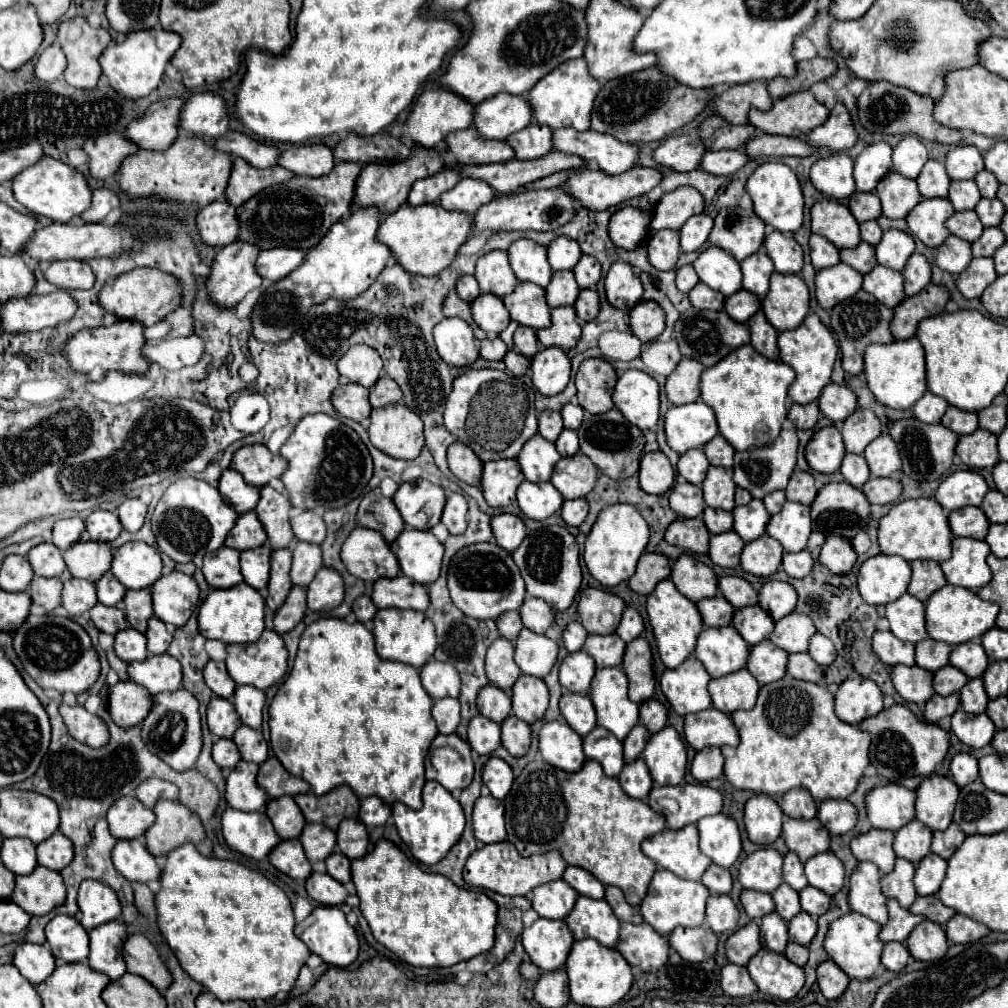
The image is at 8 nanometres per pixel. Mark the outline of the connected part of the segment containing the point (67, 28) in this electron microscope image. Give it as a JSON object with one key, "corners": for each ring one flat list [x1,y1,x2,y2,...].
{"corners":[[75,17,59,25,57,43,67,55,65,81,79,89,93,89,99,81,99,55,111,43,111,35,103,27,91,27,87,19]]}

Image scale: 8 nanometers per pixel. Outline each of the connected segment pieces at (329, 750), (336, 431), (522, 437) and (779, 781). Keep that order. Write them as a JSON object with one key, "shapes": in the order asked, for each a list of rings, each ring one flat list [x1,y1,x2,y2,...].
{"shapes":[[[321,617,321,619,313,621,309,627,305,627,305,631,301,633,295,665,293,665,289,677,285,679,285,683,281,685,281,689,277,691,277,695,273,697,273,701,269,705,271,747,273,747,273,753,277,755,277,759,283,763,283,767,289,773,293,773,295,777,305,779,311,785,315,795,323,795,323,793,331,791,333,787,347,783,355,791,355,795,361,797,361,799,377,795,383,801,387,801,389,805,401,801,411,809,419,809,421,807,421,789,425,785,425,755,431,747,433,737,437,735,437,725,435,725,435,719,431,717,431,705,433,705,433,699,423,689,421,679,419,679,419,671,411,665,405,665,405,663,393,663,393,661,379,659,379,655,375,651,373,633,367,625,363,625,359,621,357,623,347,623,347,621,341,621,337,617]],[[325,413,305,415,279,453,289,461,289,469,281,479,291,493,293,507,301,509,335,509,347,505,363,491,373,475,373,461,361,437,351,427]],[[467,369,453,381,445,407,445,427,469,445,483,463,515,459,525,441,537,433,535,389,505,371]],[[785,675,775,683,763,685,757,705,749,711,735,711,731,719,741,735,741,743,737,747,721,747,721,751,725,757,725,777,735,789,783,795,789,789,803,787,815,797,817,803,825,799,847,799,857,789,857,783,869,765,869,733,863,733,861,729,837,719,833,711,833,695,817,683,799,681]]]}

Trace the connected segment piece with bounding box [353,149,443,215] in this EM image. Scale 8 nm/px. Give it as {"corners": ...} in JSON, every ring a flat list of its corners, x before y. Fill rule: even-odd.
{"corners":[[415,149,407,161,387,163,387,165,365,165,357,177,353,207,377,207,381,215,389,215,407,201,407,195,415,181,431,177,441,169,443,169,443,159,439,155,429,155,425,149]]}

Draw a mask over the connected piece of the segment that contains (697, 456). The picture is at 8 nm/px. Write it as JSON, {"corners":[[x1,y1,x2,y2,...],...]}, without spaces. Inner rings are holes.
{"corners":[[691,449,681,455,677,471,683,479,687,479,693,485,701,485,707,471,709,471,709,461,703,453,703,449]]}

